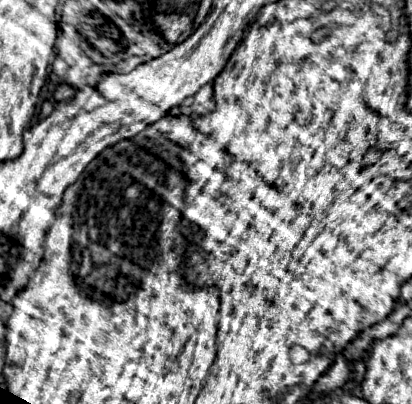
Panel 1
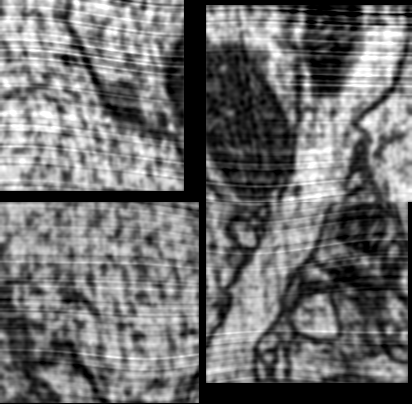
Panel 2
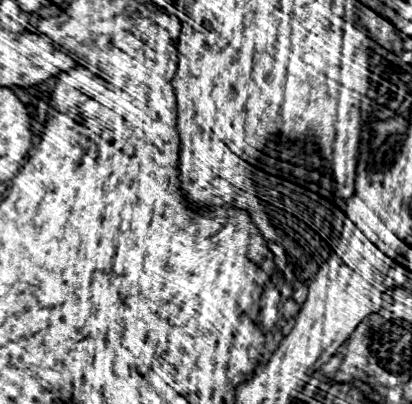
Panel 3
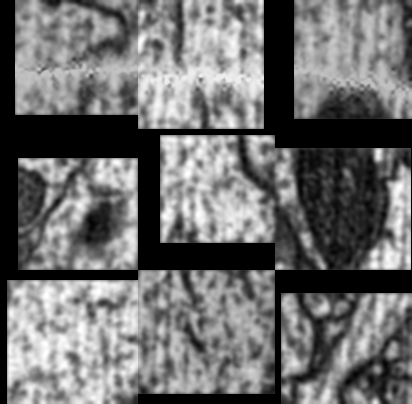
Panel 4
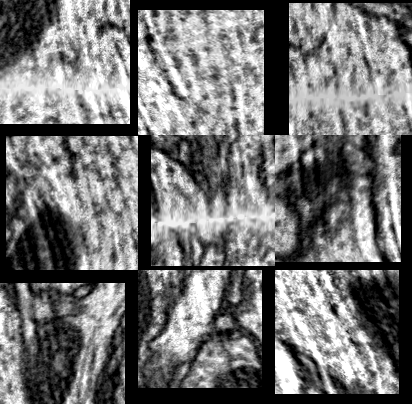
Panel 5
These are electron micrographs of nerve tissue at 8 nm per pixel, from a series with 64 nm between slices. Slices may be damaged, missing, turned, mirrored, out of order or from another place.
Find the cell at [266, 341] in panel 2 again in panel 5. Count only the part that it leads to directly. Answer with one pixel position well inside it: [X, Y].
[212, 261]

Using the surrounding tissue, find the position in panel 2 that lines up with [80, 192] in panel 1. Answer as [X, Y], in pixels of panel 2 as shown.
[284, 121]

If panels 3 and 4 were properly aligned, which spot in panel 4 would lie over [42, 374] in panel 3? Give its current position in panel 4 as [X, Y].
[99, 378]

